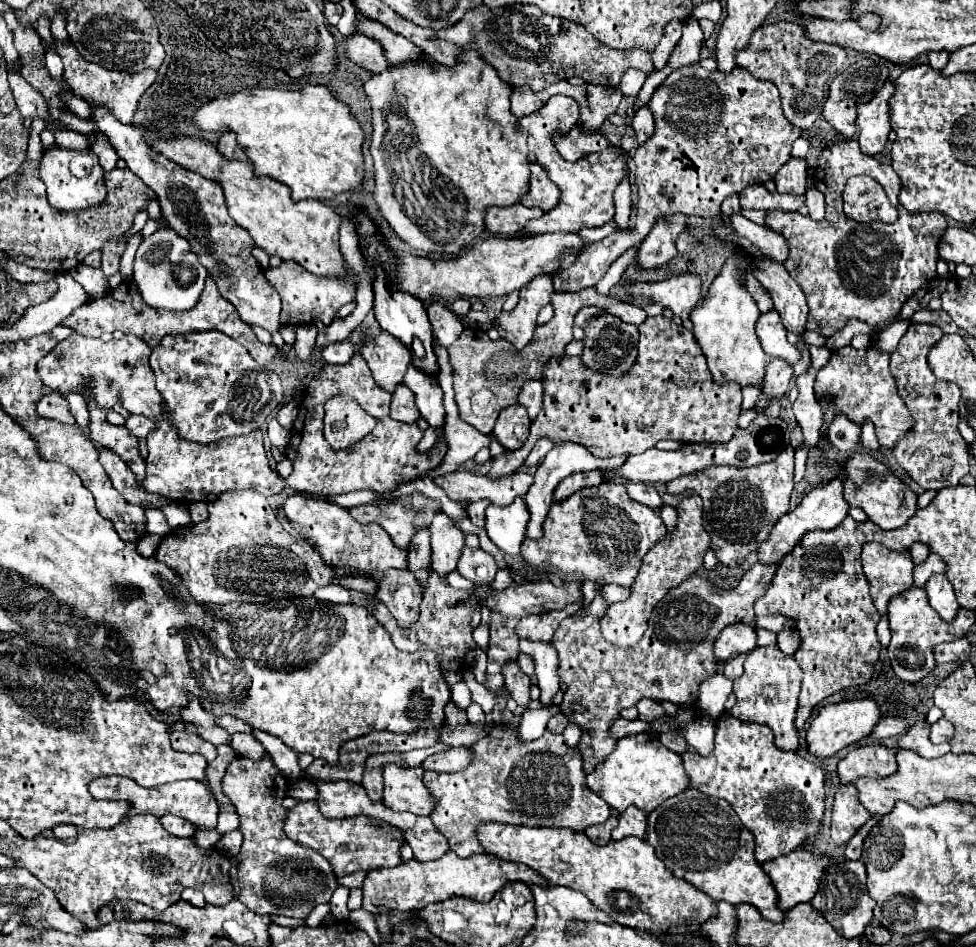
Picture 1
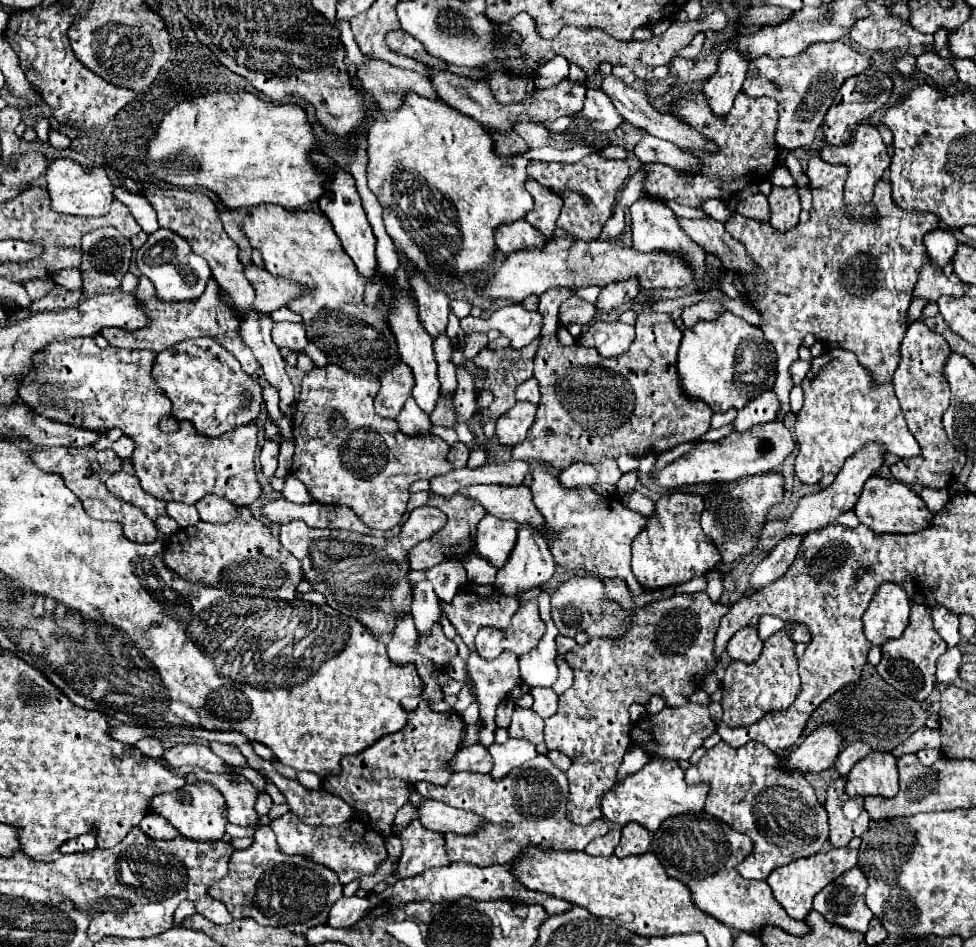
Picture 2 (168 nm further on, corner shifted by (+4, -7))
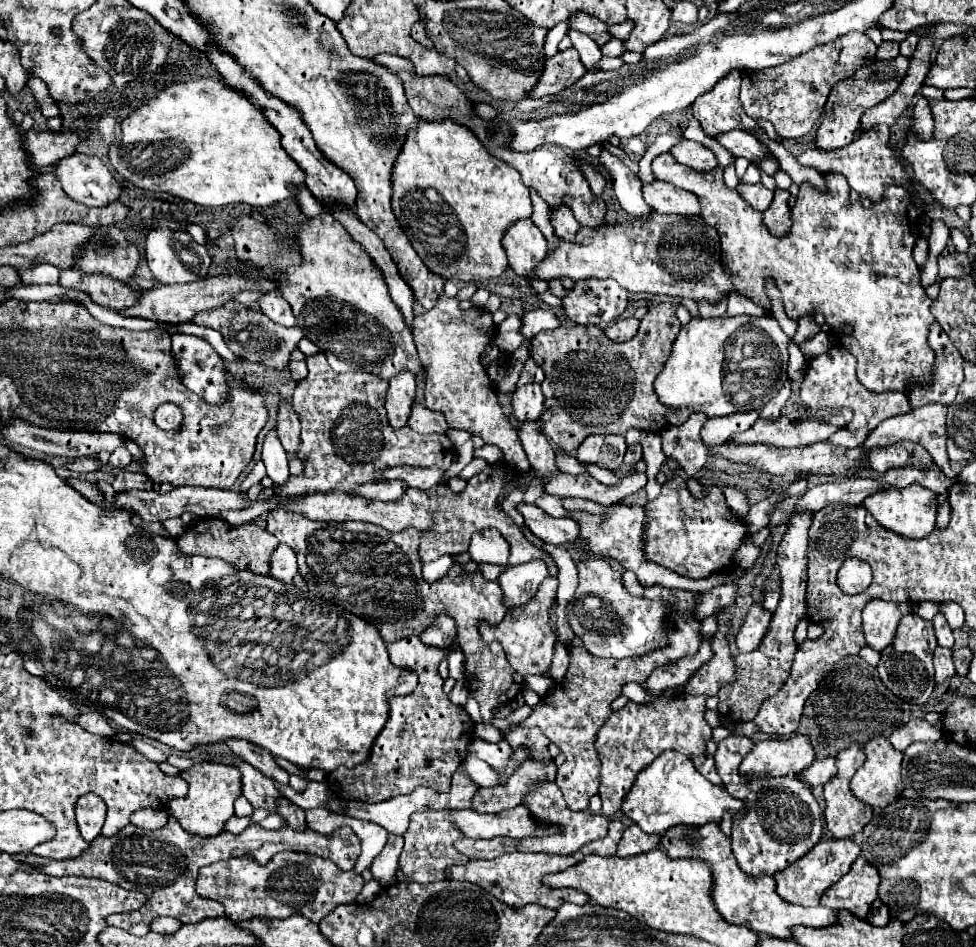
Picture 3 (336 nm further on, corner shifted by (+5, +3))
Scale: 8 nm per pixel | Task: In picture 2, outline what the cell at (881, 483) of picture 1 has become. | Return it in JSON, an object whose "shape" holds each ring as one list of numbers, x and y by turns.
{"shape":[[877,475,865,481,861,497,853,511,859,517,859,521,869,529,873,529,875,533,915,533,927,527,927,523,931,523,931,517,933,517,933,513,925,507,919,495,915,495,907,485,895,479,883,479]]}

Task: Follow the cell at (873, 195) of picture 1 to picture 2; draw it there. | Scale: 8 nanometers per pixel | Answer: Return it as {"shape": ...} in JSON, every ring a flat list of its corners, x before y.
{"shape":[[861,125,855,131,855,137,849,145,841,145,841,147,825,145,821,149,821,157,827,163,843,163,843,165,849,167,849,177,847,177,844,187,844,201,845,205,849,205,849,207,869,205,871,203,875,183,881,179,881,175,889,167,889,159,891,159,875,125]]}

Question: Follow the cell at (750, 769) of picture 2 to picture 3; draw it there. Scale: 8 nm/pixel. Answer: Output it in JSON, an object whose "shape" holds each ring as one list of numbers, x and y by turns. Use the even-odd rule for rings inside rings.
{"shape":[[730,735,728,739,718,743,718,751,714,753,716,769,726,785,726,791,732,797,746,801,746,817,734,817,732,823,732,851,738,861,738,867,752,877,766,877,784,871,788,865,804,857,822,835,822,809,818,807,814,795,798,777,774,777,760,781,762,785,752,785,754,781,746,781,738,775,738,765,742,757,752,749,752,739],[756,787,756,789,754,789],[770,797,776,797,770,801],[760,805,760,807,758,807],[764,805,764,807,762,807],[772,805,772,807,770,807],[758,807,758,809,756,809]]}

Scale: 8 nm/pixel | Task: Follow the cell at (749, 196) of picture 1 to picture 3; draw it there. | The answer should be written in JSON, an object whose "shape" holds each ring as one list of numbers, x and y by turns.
{"shape":[[738,183,736,189,756,211,764,211,772,203,772,191,768,191,762,183,756,183,756,185]]}

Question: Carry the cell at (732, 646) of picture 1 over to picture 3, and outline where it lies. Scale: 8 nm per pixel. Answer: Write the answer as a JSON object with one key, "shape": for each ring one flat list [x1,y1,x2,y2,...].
{"shape":[[754,603,750,607,750,611,746,615,746,621,744,621,744,625,742,625,742,629,736,637,736,645,738,645,740,653,758,649,758,645,762,643,762,637,768,631,770,619,772,619,772,613,766,611,760,603]]}

